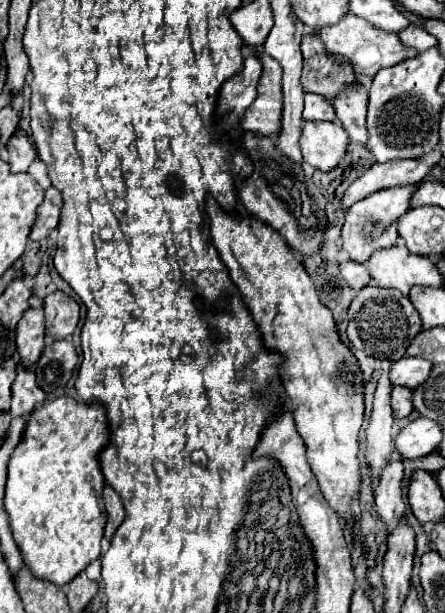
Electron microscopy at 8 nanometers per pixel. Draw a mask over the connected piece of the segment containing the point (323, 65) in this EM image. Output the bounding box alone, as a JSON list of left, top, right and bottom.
[301,35,357,101]

